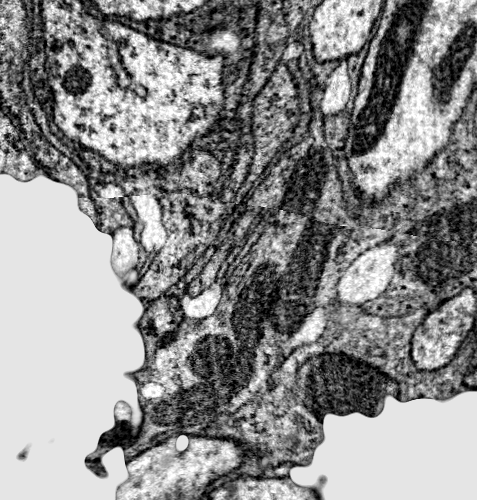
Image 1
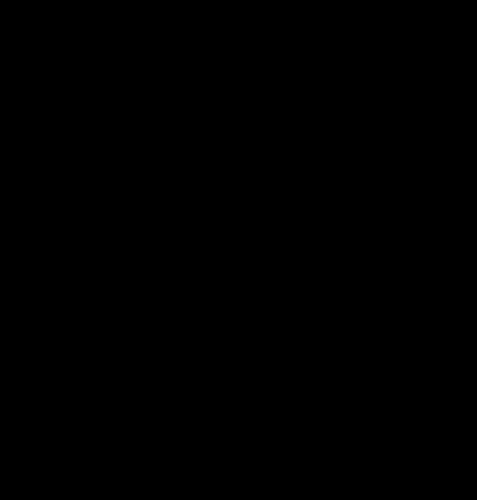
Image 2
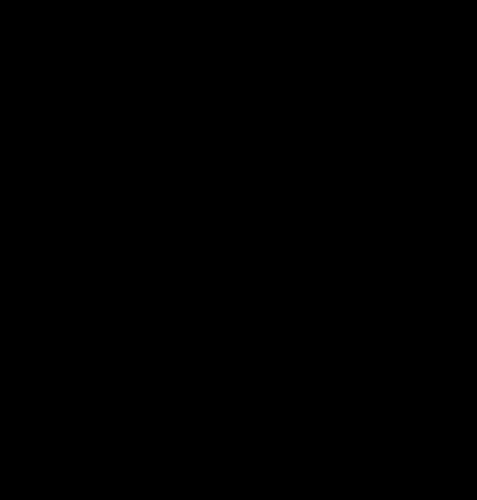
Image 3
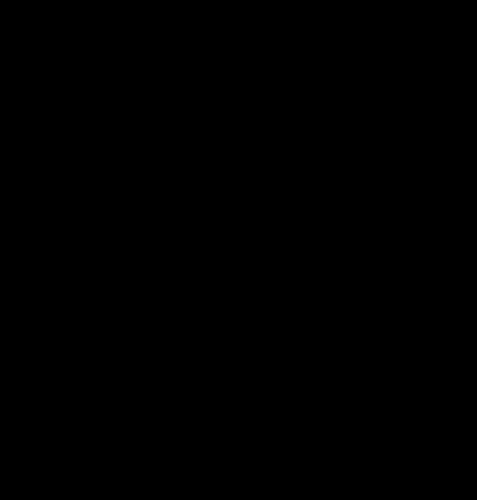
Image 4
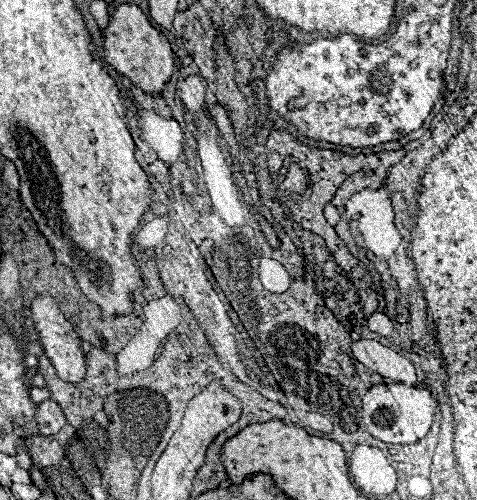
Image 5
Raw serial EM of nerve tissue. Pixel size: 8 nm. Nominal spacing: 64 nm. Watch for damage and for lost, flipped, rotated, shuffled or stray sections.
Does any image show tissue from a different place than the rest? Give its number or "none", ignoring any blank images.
none

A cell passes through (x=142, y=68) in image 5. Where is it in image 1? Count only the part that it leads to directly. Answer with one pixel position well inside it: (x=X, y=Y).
(x=344, y=22)

